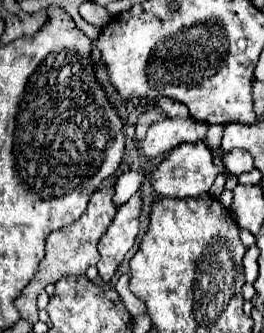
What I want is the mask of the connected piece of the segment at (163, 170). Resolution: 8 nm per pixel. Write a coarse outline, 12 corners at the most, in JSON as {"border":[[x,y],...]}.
{"border":[[205,142],[181,144],[151,176],[155,194],[195,198],[225,174]]}

